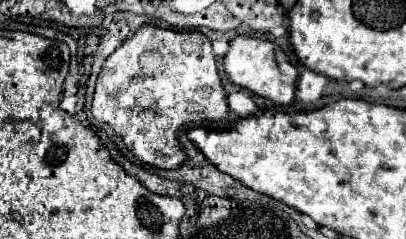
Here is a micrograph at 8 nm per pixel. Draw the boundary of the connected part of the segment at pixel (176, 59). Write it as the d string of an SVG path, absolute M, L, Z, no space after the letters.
M140 25L106 61L96 81L92 115L106 121L124 139L126 147L144 163L158 169L174 169L186 161L186 153L176 137L178 131L202 121L230 121L226 91L220 83L210 39L200 31L174 31L154 25Z

